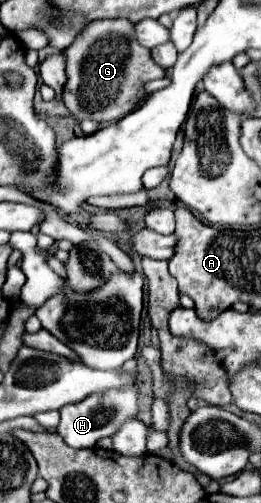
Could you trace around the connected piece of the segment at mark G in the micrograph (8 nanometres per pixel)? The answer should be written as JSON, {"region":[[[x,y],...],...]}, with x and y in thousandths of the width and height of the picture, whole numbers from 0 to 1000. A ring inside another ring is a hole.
{"region":[[[364,40],[341,44],[326,56],[326,68],[310,68],[310,76],[295,76],[295,83],[280,83],[280,91],[264,91],[249,99],[257,111],[257,163],[249,163],[249,179],[234,187],[241,207],[257,211],[257,219],[272,223],[272,231],[287,239],[364,239],[364,243],[441,243],[464,239],[479,227],[494,227],[548,195],[556,195],[556,163],[563,159],[594,159],[594,155],[625,155],[632,139],[617,131],[602,131],[579,115],[579,99],[548,95],[525,76],[510,72],[510,44],[494,40]],[[464,87],[487,87],[487,103],[464,107]]]}

